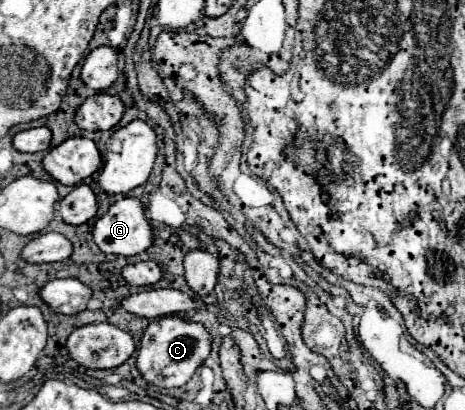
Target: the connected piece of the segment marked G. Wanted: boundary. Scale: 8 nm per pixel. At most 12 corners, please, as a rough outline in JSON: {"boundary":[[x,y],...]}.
{"boundary":[[135,197],[95,221],[107,255],[131,257],[153,245],[153,227]]}

